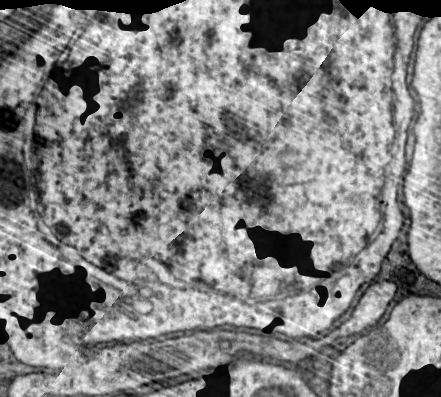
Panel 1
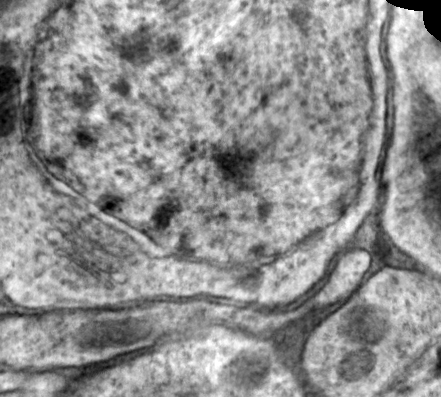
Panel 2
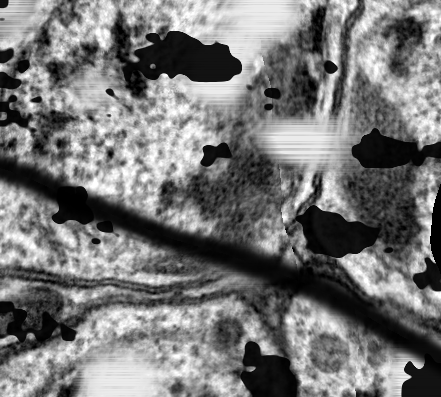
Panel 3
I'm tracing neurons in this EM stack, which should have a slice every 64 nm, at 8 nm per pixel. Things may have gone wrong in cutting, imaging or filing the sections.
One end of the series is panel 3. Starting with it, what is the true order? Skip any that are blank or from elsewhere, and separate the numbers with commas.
3, 2, 1

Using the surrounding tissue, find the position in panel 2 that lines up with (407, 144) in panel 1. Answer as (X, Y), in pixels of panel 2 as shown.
(387, 117)

